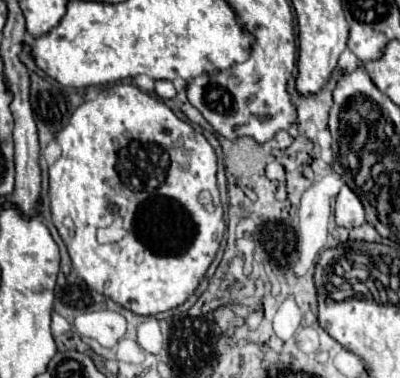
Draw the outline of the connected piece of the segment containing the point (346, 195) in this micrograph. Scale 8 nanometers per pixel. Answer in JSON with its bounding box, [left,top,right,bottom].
[335,186,365,228]

